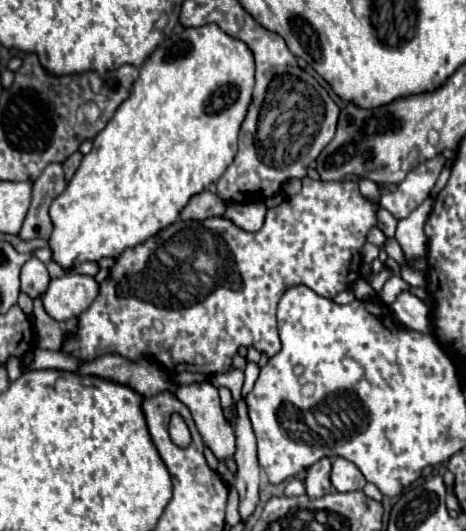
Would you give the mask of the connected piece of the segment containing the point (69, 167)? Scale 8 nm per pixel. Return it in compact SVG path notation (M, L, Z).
M76 152L76 154L72 154L72 158L68 158L68 160L62 164L62 168L64 168L64 176L66 176L66 180L68 180L68 182L70 182L70 178L74 176L74 172L78 170L80 160L82 160L82 154L80 154L80 152Z

